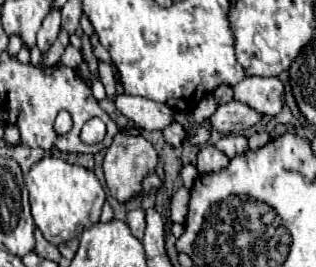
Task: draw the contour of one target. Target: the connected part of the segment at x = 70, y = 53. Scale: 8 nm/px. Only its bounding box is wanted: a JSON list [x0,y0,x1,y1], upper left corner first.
[59,47,83,69]

